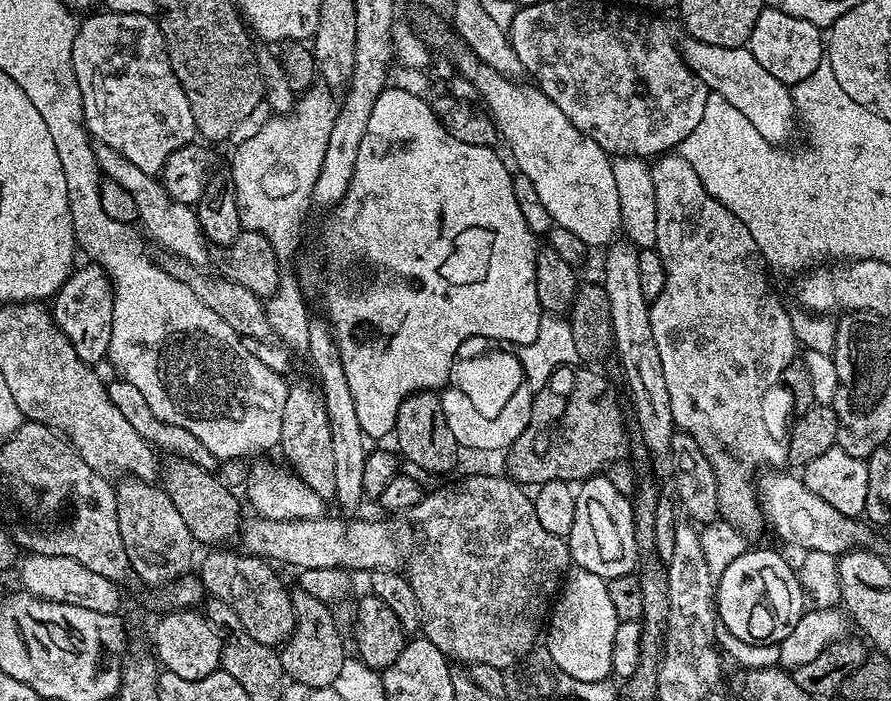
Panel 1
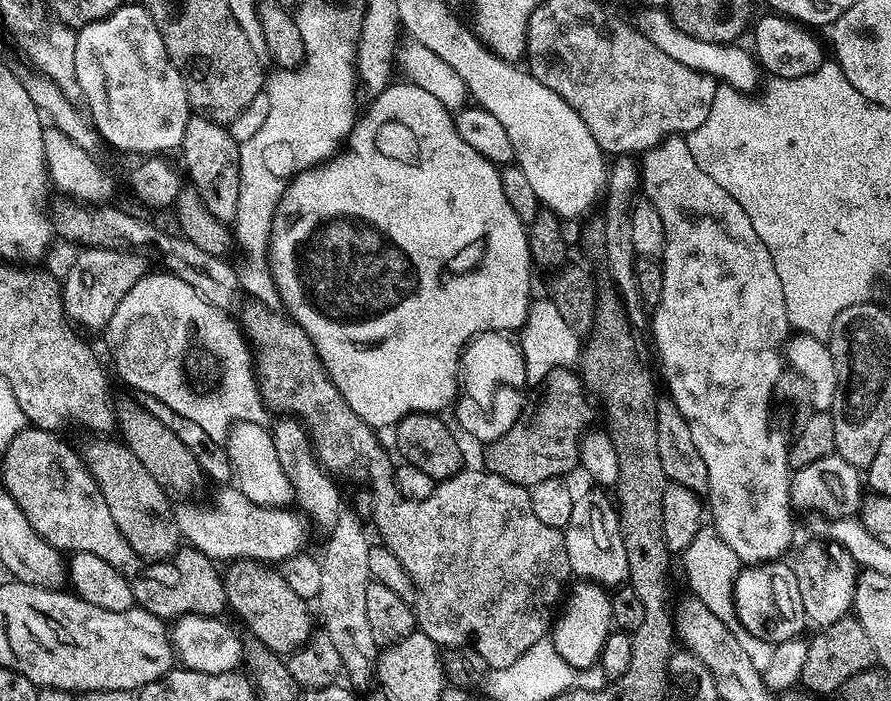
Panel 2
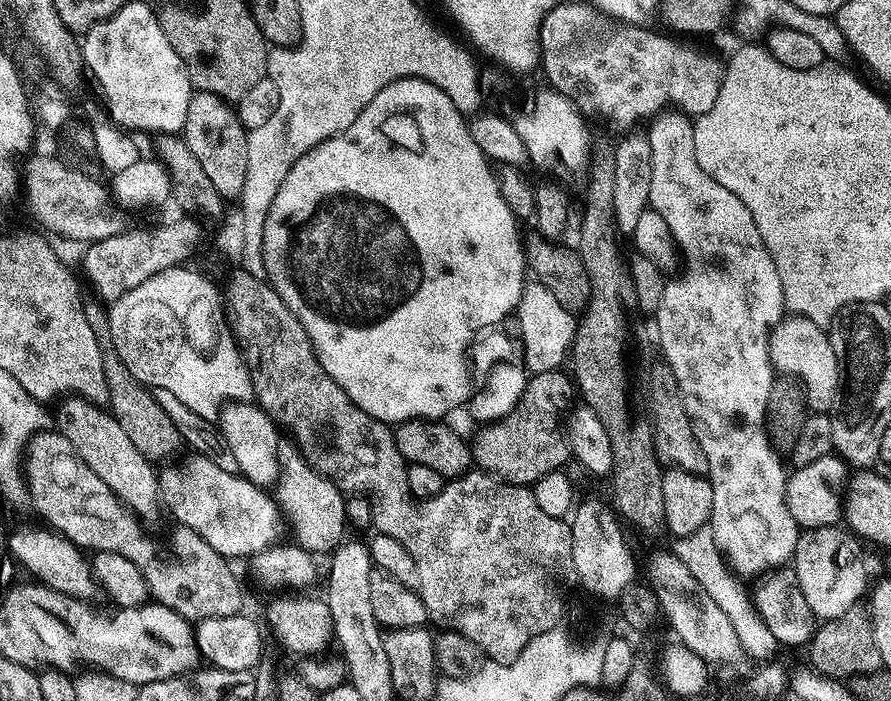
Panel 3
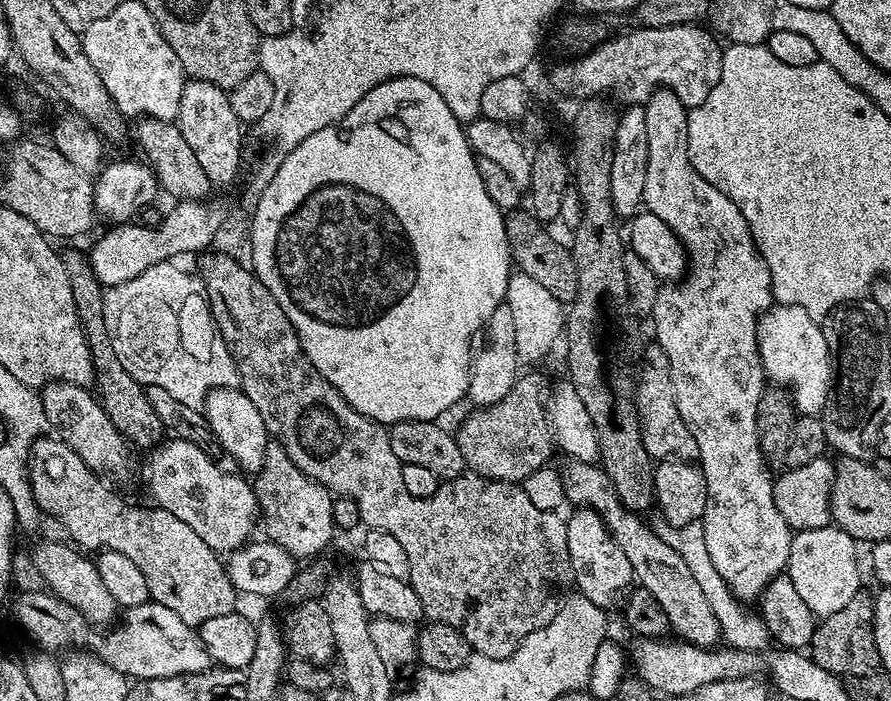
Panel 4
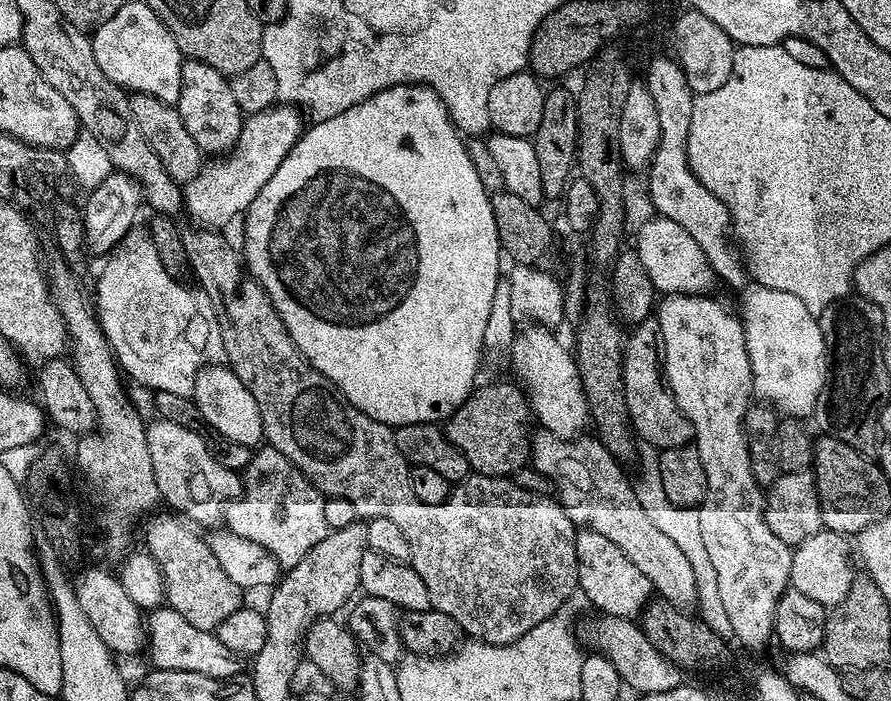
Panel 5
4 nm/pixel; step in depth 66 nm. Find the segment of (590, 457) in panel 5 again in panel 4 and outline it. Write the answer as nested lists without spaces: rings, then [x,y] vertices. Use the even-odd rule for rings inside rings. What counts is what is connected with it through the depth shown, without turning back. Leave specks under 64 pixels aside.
[[[569,459],[568,465],[562,468],[567,503],[581,508],[593,508],[604,519],[604,525],[612,539],[618,542],[622,554],[630,562],[639,587],[650,590],[650,594],[662,606],[671,631],[677,632],[681,641],[696,644],[700,648],[711,649],[721,643],[720,623],[710,610],[710,602],[698,586],[698,578],[694,578],[690,566],[686,566],[686,558],[667,544],[656,532],[651,523],[643,524],[641,517],[631,512],[618,498],[618,494],[607,472],[599,463],[587,464],[582,460]]]

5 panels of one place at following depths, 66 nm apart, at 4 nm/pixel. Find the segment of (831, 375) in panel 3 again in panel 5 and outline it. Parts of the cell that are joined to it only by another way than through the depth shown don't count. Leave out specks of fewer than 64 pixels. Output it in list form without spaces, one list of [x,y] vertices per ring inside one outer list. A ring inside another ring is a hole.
[[[753,283],[751,287],[743,289],[745,292],[740,300],[738,315],[746,334],[746,350],[750,354],[753,393],[785,417],[808,418],[811,412],[817,411],[830,379],[830,357],[819,319],[810,314],[810,310],[806,310],[806,305],[794,294],[770,290],[758,283]]]

